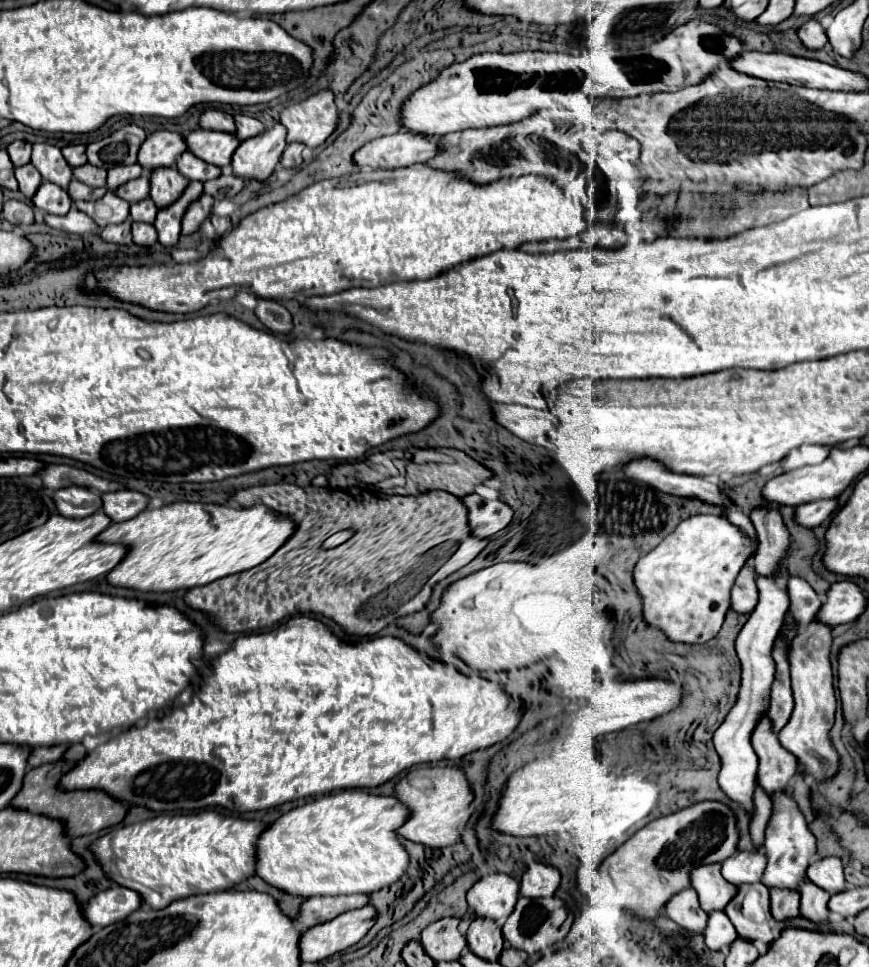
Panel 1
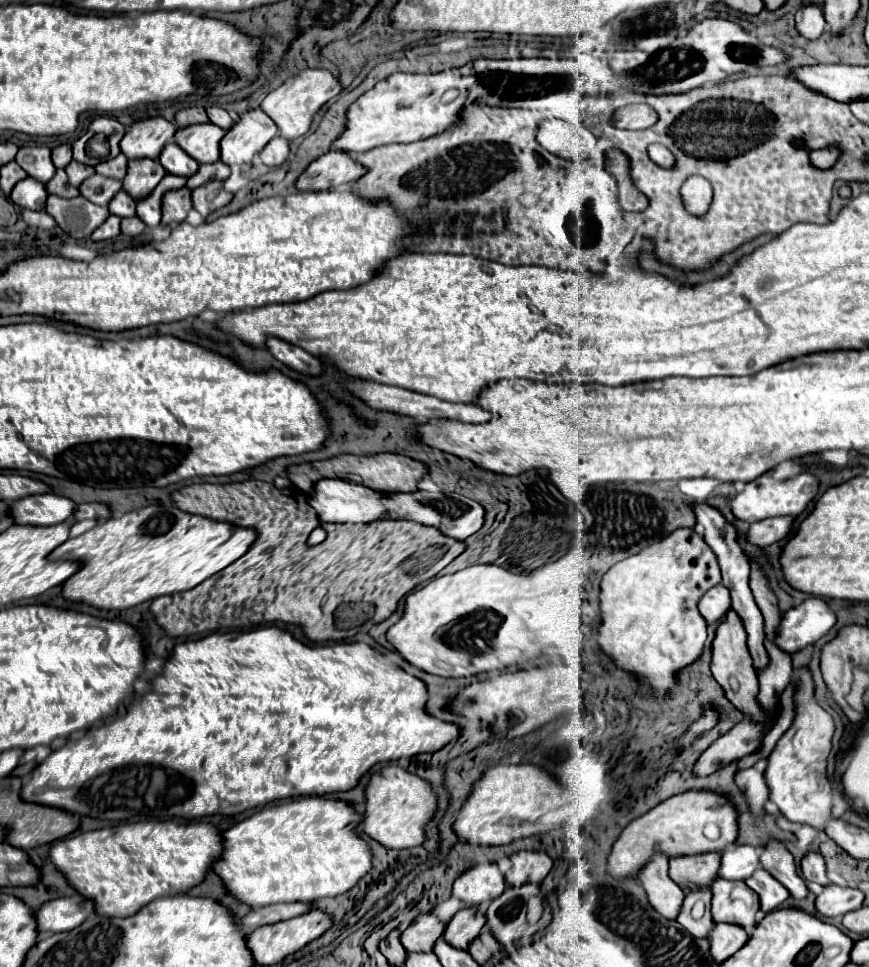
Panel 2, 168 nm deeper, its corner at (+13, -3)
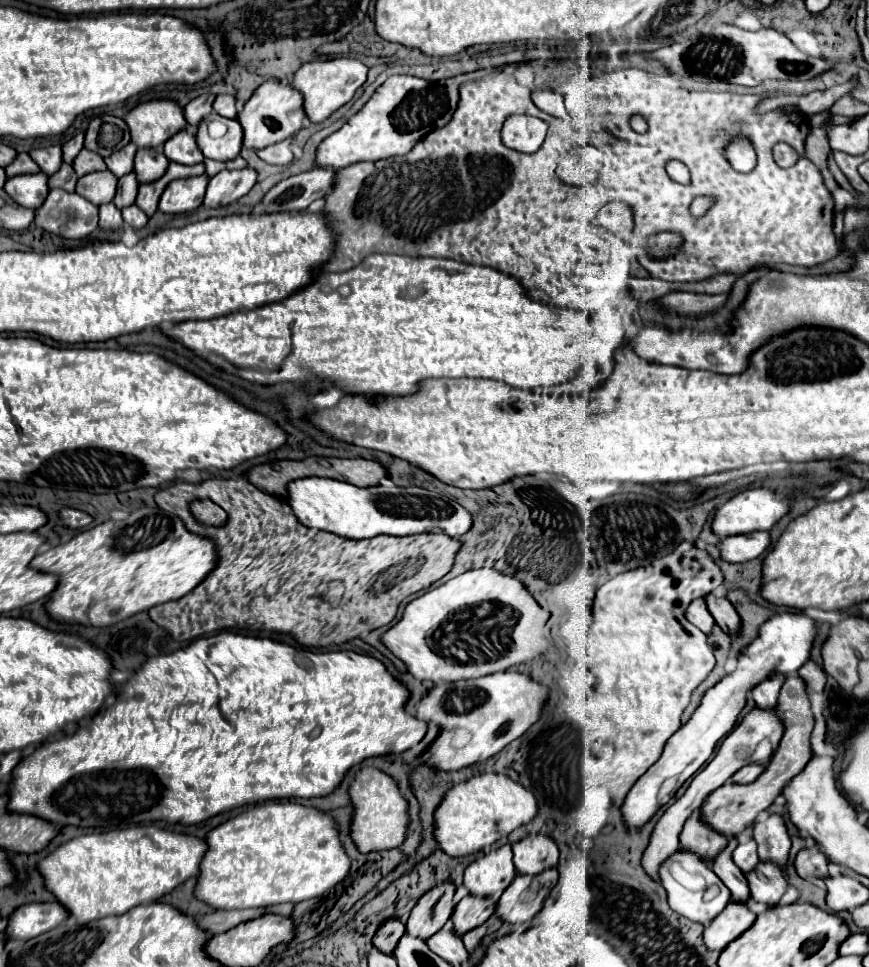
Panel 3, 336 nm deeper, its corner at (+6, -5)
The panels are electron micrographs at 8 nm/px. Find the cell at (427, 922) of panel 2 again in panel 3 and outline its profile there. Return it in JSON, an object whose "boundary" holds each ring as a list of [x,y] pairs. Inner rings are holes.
{"boundary":[[[444,881],[432,887],[428,893],[424,893],[418,899],[416,907],[410,911],[406,933],[426,941],[430,935],[440,931],[454,911],[454,901],[452,901],[454,891],[456,891],[456,885],[450,881]]]}

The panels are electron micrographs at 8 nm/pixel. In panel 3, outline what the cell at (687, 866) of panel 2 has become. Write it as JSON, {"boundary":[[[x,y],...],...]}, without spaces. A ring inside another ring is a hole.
{"boundary":[[[698,809],[684,825],[680,833],[680,847],[688,847],[690,851],[700,851],[708,861],[712,861],[722,847],[726,847],[728,837],[714,831],[704,819],[702,811]]]}

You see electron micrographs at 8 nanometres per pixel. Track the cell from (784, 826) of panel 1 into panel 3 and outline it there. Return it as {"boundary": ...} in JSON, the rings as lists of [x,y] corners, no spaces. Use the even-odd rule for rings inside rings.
{"boundary":[[[746,765],[740,771],[736,771],[730,779],[732,779],[732,783],[752,783],[762,771],[764,771],[762,765]]]}

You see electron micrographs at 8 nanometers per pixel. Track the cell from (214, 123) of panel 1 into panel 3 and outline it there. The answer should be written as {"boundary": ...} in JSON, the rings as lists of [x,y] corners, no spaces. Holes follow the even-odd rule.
{"boundary":[[[204,93],[204,95],[196,97],[194,101],[190,101],[190,103],[184,107],[186,121],[188,121],[192,127],[198,127],[200,121],[212,111],[212,103],[214,103],[214,95],[212,95],[212,93]]]}

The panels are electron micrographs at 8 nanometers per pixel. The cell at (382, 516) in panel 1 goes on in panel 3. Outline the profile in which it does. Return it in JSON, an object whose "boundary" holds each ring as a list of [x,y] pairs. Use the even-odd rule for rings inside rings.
{"boundary":[[[208,479],[202,483],[174,483],[166,489],[160,489],[156,495],[156,505],[168,513],[174,513],[184,521],[184,527],[190,533],[202,535],[216,545],[216,567],[208,573],[208,577],[192,589],[188,595],[176,601],[168,601],[164,605],[152,607],[150,619],[166,629],[176,641],[192,641],[200,635],[212,633],[212,627],[244,627],[244,623],[254,621],[258,629],[288,633],[304,647],[328,647],[340,645],[354,637],[362,637],[382,625],[388,625],[402,599],[414,595],[422,589],[428,589],[432,583],[442,579],[460,549],[460,541],[448,535],[420,533],[410,537],[392,537],[380,535],[376,539],[352,541],[340,539],[338,535],[304,529],[302,523],[296,523],[288,503],[284,499],[264,495],[252,483],[244,479]],[[194,499],[210,499],[218,503],[228,513],[228,523],[224,527],[206,527],[194,521],[188,511],[188,503]],[[414,559],[418,567],[398,567],[404,561]]]}

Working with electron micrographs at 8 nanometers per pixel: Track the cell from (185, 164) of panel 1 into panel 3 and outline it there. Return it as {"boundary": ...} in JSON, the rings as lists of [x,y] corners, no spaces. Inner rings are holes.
{"boundary":[[[188,129],[178,131],[178,135],[172,135],[164,143],[164,153],[168,155],[170,161],[184,163],[184,165],[194,165],[204,161],[204,155],[196,143],[196,135],[190,133]]]}

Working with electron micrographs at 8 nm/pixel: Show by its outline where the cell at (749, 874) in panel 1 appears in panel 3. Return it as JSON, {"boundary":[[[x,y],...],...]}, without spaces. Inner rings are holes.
{"boundary":[[[746,841],[746,843],[740,843],[734,853],[732,853],[732,859],[734,863],[742,869],[742,871],[752,871],[752,867],[756,867],[758,863],[758,853],[756,853],[756,841]]]}

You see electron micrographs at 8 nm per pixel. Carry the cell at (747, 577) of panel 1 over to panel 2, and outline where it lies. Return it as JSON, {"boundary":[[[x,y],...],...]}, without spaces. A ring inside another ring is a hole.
{"boundary":[[[715,585],[713,589],[709,589],[705,593],[705,597],[701,597],[701,615],[707,619],[707,623],[717,623],[721,621],[727,611],[731,611],[731,597],[729,597],[729,589],[725,589],[725,585]]]}

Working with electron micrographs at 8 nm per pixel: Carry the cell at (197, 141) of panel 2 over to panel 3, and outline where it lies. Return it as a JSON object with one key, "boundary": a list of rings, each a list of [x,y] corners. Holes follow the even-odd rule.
{"boundary":[[[210,115],[208,119],[204,119],[204,123],[200,123],[200,129],[198,129],[198,145],[204,153],[204,157],[208,159],[216,159],[216,161],[230,161],[234,157],[240,155],[240,149],[242,149],[242,137],[244,137],[244,131],[242,131],[242,125],[238,119],[222,119],[226,125],[228,125],[228,133],[222,137],[222,139],[212,139],[208,135],[208,123],[214,119],[216,115]]]}

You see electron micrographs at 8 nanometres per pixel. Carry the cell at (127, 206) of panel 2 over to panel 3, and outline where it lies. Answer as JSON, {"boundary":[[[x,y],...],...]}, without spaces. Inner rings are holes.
{"boundary":[[[128,173],[124,177],[120,177],[118,181],[118,191],[116,191],[116,197],[114,197],[114,203],[116,207],[128,207],[136,201],[136,195],[138,195],[138,179],[136,179],[136,173]]]}

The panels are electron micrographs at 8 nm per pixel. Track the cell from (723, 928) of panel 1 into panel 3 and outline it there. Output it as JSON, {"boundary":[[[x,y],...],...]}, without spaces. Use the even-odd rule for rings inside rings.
{"boundary":[[[680,849],[676,853],[672,853],[658,869],[658,877],[662,887],[668,891],[668,903],[670,907],[690,919],[696,921],[700,925],[708,925],[728,903],[730,899],[730,891],[728,887],[724,887],[724,883],[718,879],[718,875],[708,867],[708,861],[692,851]]]}

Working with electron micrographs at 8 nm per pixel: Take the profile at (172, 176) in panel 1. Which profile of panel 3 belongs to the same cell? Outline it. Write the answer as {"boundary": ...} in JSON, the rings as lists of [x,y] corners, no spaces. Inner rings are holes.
{"boundary":[[[138,149],[134,159],[134,171],[140,183],[150,183],[160,179],[168,169],[168,159],[162,149]]]}

